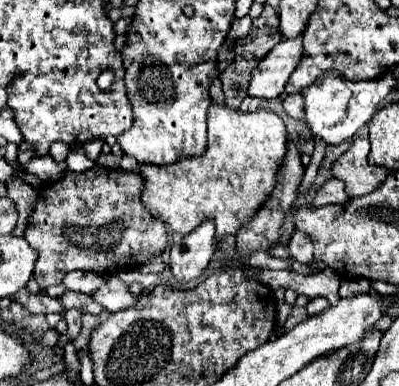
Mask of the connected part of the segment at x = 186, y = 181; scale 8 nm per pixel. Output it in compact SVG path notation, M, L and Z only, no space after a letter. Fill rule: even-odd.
M211 101L209 107L209 149L201 157L177 161L171 165L143 165L143 203L149 207L151 215L167 223L175 233L187 235L207 219L215 219L215 239L221 241L227 235L235 235L253 215L263 207L267 197L277 185L277 173L281 171L287 155L287 129L281 117L271 111L257 109L253 113L241 113L227 105L217 105Z

